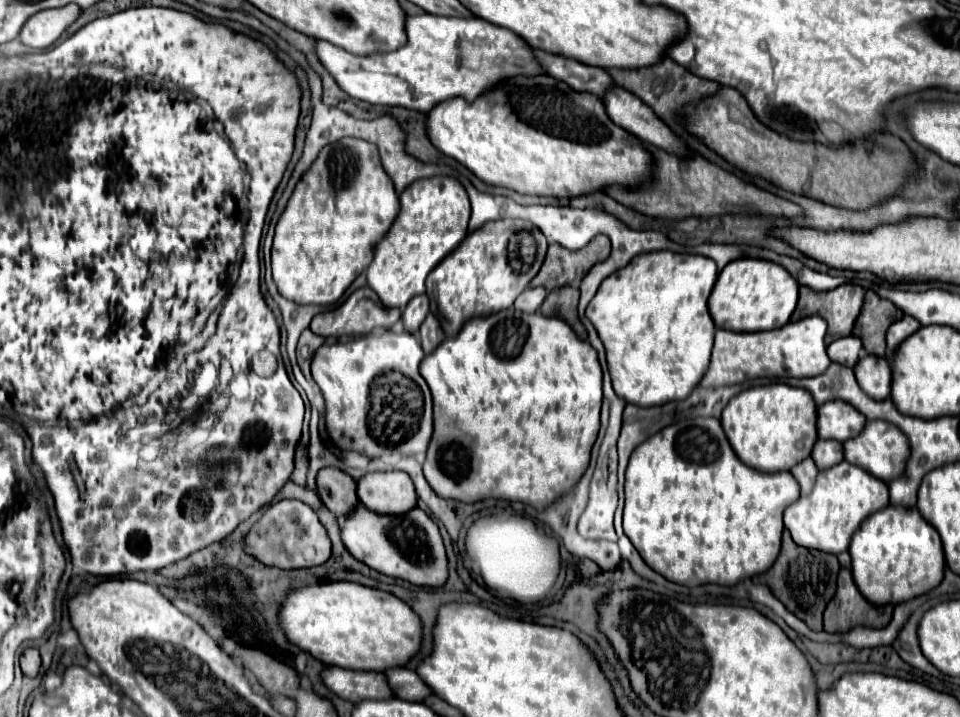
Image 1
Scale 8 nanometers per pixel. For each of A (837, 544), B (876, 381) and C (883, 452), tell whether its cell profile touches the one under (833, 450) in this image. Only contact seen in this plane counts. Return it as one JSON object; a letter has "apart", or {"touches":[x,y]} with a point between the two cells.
{"A":{"touches":[832,465]},"B":"apart","C":{"touches":[843,451]}}

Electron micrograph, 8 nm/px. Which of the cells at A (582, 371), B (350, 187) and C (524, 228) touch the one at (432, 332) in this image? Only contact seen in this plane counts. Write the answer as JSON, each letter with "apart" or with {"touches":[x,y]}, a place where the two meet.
{"A":{"touches":[436,346]},"B":"apart","C":{"touches":[439,323]}}

